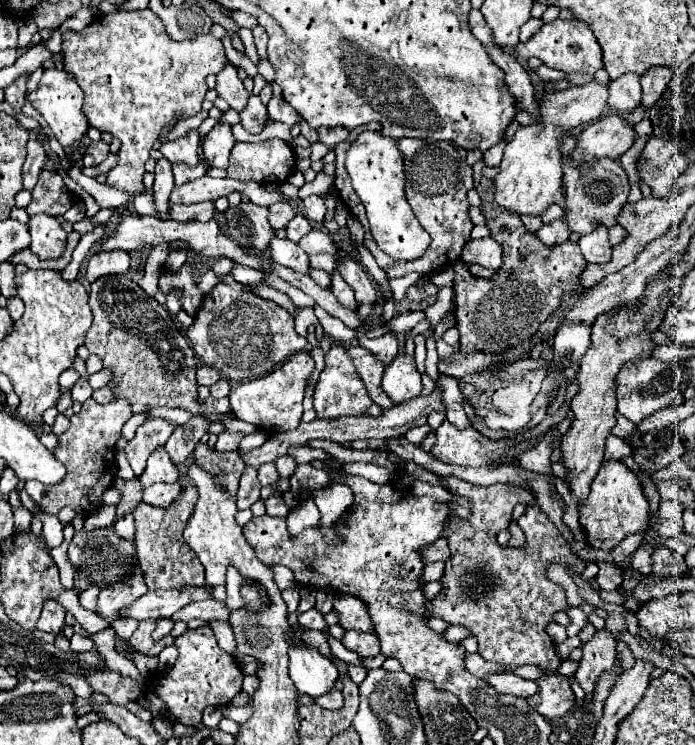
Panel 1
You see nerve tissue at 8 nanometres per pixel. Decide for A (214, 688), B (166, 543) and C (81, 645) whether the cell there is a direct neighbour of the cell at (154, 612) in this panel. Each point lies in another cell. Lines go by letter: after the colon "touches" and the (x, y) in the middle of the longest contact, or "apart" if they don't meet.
A: apart
B: touches (177, 588)
C: apart

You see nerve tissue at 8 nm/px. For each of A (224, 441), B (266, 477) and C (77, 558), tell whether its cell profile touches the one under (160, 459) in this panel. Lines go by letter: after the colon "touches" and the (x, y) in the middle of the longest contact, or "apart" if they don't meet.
A: apart
B: apart
C: apart

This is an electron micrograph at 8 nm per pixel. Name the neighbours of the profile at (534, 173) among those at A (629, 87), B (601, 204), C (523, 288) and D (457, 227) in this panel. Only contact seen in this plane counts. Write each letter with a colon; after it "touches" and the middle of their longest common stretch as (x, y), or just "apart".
A: touches (607, 95)
B: touches (560, 148)
C: touches (500, 205)
D: apart

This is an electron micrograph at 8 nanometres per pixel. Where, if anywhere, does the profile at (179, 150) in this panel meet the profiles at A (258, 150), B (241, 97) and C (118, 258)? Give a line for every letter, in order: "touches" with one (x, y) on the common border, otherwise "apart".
A: apart
B: apart
C: apart

